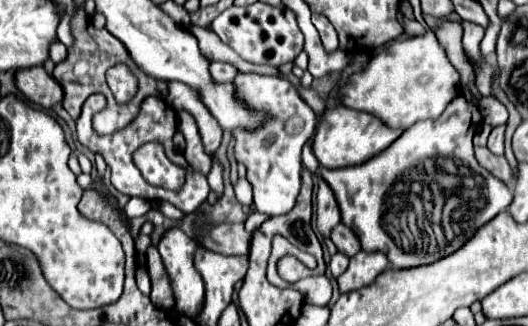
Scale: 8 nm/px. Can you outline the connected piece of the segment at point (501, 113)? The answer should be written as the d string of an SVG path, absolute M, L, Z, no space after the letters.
M493 95L491 97L483 97L479 101L479 111L483 115L483 121L489 123L491 127L503 125L509 119L509 113L507 113L505 105L501 105Z

